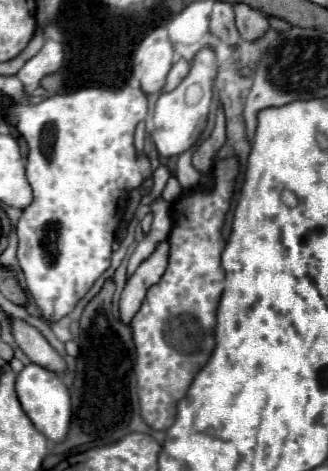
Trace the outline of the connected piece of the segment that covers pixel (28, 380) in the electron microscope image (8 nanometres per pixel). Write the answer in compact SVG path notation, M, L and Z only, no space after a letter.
M24 366L24 370L20 374L16 374L16 394L18 394L18 400L24 408L24 412L28 414L28 418L32 420L32 424L52 442L62 442L68 434L68 424L70 424L70 394L66 390L66 386L62 384L62 380L42 368L42 366Z

